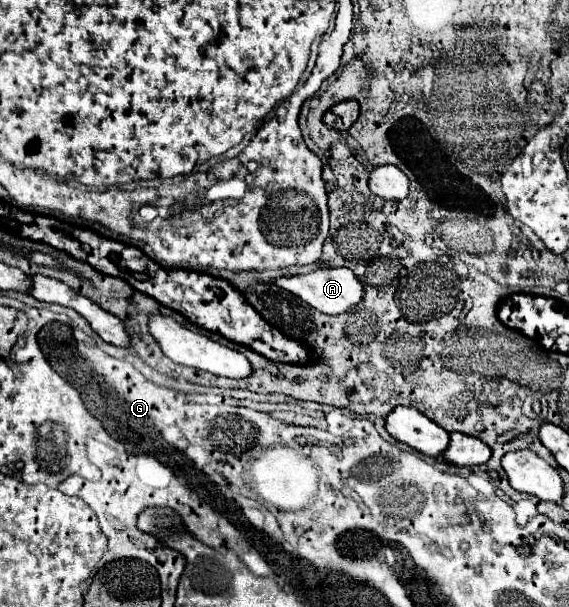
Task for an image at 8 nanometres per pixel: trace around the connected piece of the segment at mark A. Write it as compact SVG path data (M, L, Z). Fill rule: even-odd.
M335 267L335 269L317 269L313 273L307 275L297 275L297 277L281 277L277 279L277 285L281 289L287 289L289 293L301 297L307 305L311 305L313 309L327 313L327 315L339 315L349 311L353 305L357 305L363 295L365 295L365 287L359 281L359 277L347 269L347 267Z

